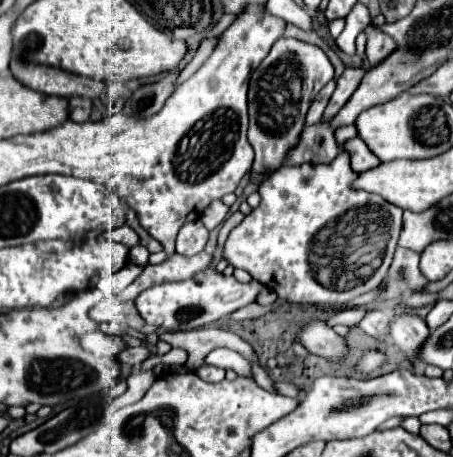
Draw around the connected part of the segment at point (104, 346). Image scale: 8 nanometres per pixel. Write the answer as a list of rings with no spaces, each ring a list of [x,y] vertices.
[[[101,329],[79,335],[79,345],[85,351],[91,351],[95,355],[107,355],[107,357],[115,357],[119,351],[125,349],[125,343],[121,337],[105,335]]]

